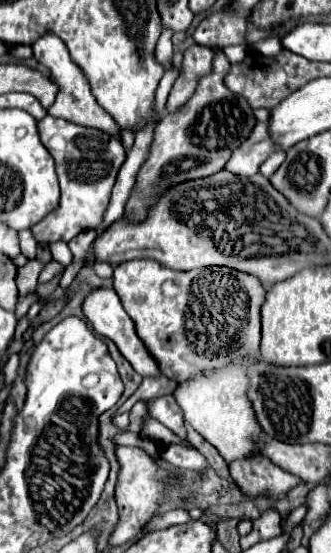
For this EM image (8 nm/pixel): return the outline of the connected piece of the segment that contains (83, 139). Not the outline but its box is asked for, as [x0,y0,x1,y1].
[31,115,125,245]

